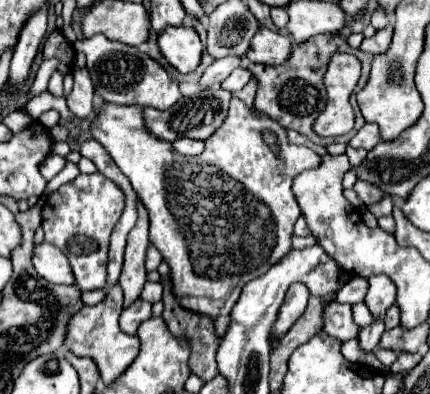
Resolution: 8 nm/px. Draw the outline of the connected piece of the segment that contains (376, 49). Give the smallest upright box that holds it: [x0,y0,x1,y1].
[360,26,392,56]

